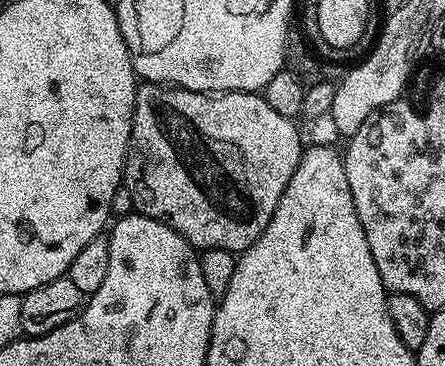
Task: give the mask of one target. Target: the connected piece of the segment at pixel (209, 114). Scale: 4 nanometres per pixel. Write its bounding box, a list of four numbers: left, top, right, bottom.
[123,81,303,255]

